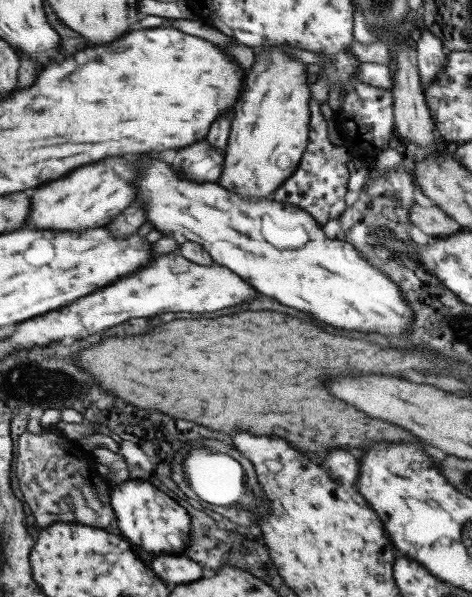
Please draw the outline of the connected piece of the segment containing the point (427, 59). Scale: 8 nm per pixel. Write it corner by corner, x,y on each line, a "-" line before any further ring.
425,26
416,42
416,66
417,75
421,87
429,86
429,82
435,78
441,65
445,64
446,55
443,54
443,46
435,34
427,30

